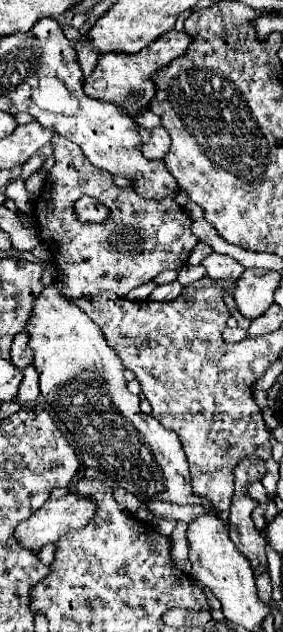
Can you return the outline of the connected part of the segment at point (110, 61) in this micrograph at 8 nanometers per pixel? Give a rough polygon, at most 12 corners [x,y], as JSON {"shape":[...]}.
{"shape":[[169,30],[135,54],[99,56],[83,84],[127,114],[149,106],[151,76],[191,36]]}

